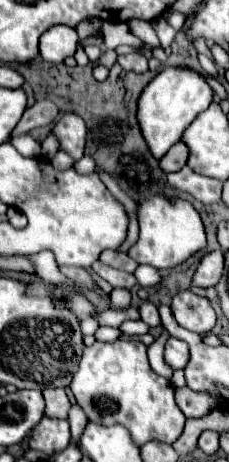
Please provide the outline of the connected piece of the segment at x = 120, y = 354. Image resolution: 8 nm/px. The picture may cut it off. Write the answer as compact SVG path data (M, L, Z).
M95 342L83 350L79 370L73 374L69 386L75 394L77 404L85 410L87 418L97 424L123 424L135 446L143 446L151 440L173 444L185 424L185 414L175 402L175 388L171 382L155 374L147 360L147 346L141 342Z

